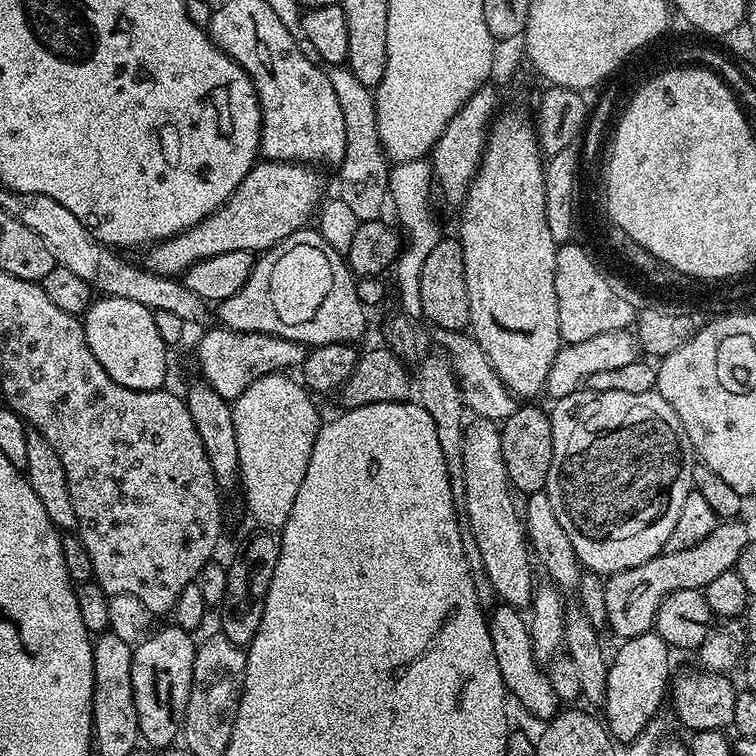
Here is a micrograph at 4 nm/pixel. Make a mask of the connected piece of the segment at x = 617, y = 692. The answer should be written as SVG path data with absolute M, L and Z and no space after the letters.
M655 631L647 632L641 636L635 636L623 641L619 645L616 657L612 656L608 666L608 688L606 697L606 707L608 706L608 716L606 715L606 727L608 735L612 737L617 745L627 746L633 740L638 739L644 732L644 727L657 715L660 703L665 703L666 689L670 684L670 672L668 676L668 652L670 646L657 636Z

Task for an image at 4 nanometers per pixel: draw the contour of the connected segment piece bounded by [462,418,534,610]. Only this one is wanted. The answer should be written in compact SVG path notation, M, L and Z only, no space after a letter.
M483 418L473 419L473 424L470 423L464 428L464 449L462 450L463 465L466 472L466 510L469 514L469 525L472 527L474 538L477 539L478 547L482 552L482 562L485 563L486 574L490 578L490 582L493 583L493 588L496 591L497 597L503 603L511 604L513 608L521 610L527 609L532 603L534 595L534 589L532 589L532 564L530 559L530 545L526 539L526 528L523 523L520 523L517 515L514 514L512 498L514 495L514 489L511 484L508 483L508 475L506 474L506 466L504 465L504 459L502 458L502 438L500 437L500 424L495 420L485 420Z

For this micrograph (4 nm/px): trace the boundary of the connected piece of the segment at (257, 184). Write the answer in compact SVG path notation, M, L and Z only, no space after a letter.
M264 160L253 164L246 178L233 190L228 201L221 208L215 208L202 222L198 222L192 228L171 236L168 240L151 245L147 249L147 270L156 272L159 276L176 278L187 272L190 266L206 258L214 258L214 254L226 254L230 250L246 250L253 254L260 254L272 248L281 240L285 240L291 232L299 232L309 223L308 219L311 216L313 219L322 200L322 197L320 198L320 176L316 172L319 171L315 167L287 160Z

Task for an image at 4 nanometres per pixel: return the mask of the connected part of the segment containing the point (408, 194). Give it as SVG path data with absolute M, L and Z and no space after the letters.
M411 160L406 163L395 163L388 173L388 198L394 206L396 214L404 229L406 243L397 256L394 273L396 272L396 286L400 298L400 310L411 319L419 319L423 312L421 310L421 274L423 263L427 255L440 240L444 238L432 212L432 192L434 196L434 177L429 161Z

